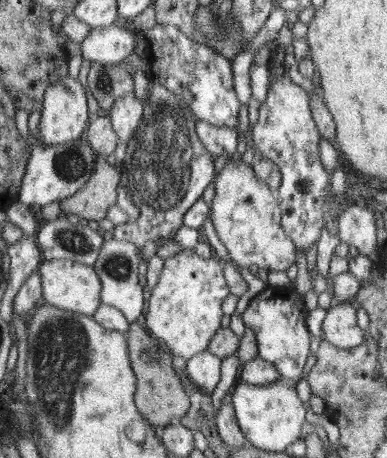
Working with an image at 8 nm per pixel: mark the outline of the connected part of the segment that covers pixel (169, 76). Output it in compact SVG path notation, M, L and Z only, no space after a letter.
M157 22L153 28L141 33L146 56L145 72L153 82L159 82L170 92L183 98L197 120L221 127L235 127L238 124L240 102L236 98L231 61L210 47L208 42L191 40L184 32L179 35L178 44L174 47L168 34L168 25Z

